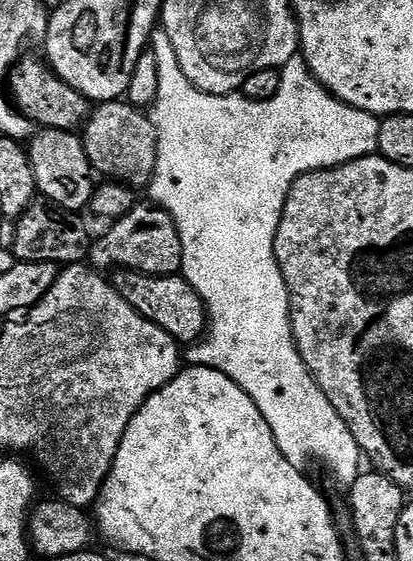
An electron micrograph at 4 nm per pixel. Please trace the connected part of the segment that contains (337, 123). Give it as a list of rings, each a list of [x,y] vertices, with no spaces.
[[[160,27],[153,32],[150,52],[158,59],[158,95],[150,106],[150,116],[158,135],[158,163],[152,176],[151,200],[174,219],[182,239],[182,276],[204,300],[208,323],[203,338],[186,353],[189,366],[205,365],[222,371],[262,411],[262,419],[270,423],[274,439],[298,467],[311,461],[325,465],[343,487],[351,487],[362,472],[362,454],[354,435],[334,411],[330,399],[316,385],[296,350],[286,279],[278,267],[274,251],[278,223],[290,187],[304,173],[331,169],[356,158],[373,156],[377,151],[381,120],[375,114],[345,105],[320,86],[308,70],[303,56],[291,57],[280,70],[278,92],[274,99],[251,101],[236,93],[207,93],[190,83],[174,55],[174,43]]]

